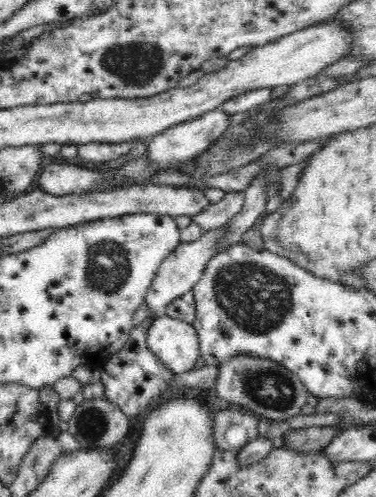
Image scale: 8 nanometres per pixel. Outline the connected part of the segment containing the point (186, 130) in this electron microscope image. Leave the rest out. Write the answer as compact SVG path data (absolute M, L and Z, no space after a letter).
M218 108L202 114L198 118L171 126L146 142L147 152L144 156L154 165L154 169L174 169L183 163L188 163L198 154L209 149L211 144L226 132L226 129L231 125L228 118L230 115Z

